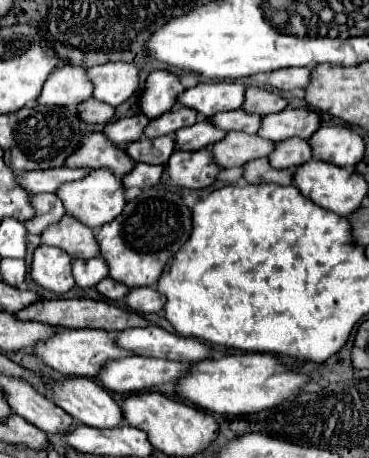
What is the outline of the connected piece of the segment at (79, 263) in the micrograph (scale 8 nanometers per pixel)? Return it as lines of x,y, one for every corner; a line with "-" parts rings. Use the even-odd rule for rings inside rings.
100,256
90,260
74,260
72,262
72,276
76,280
76,286
80,288
92,288
102,278
108,276
108,266

